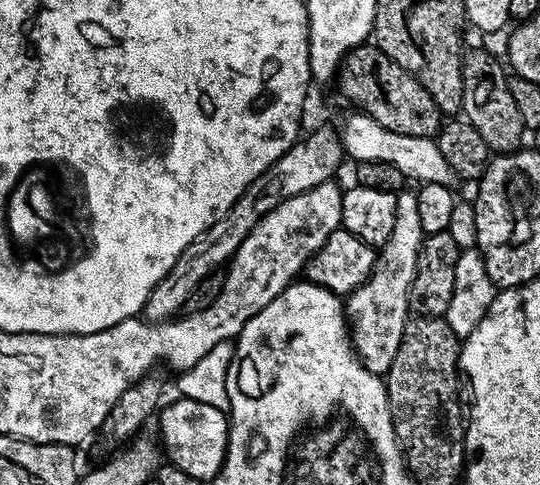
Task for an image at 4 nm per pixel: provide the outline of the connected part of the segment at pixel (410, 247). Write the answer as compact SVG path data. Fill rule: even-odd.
M404 190L397 195L397 222L393 222L393 231L378 249L372 273L346 297L345 315L351 345L363 365L376 374L386 374L393 366L393 358L397 358L409 319L409 286L417 274L417 258L424 239L418 195Z

